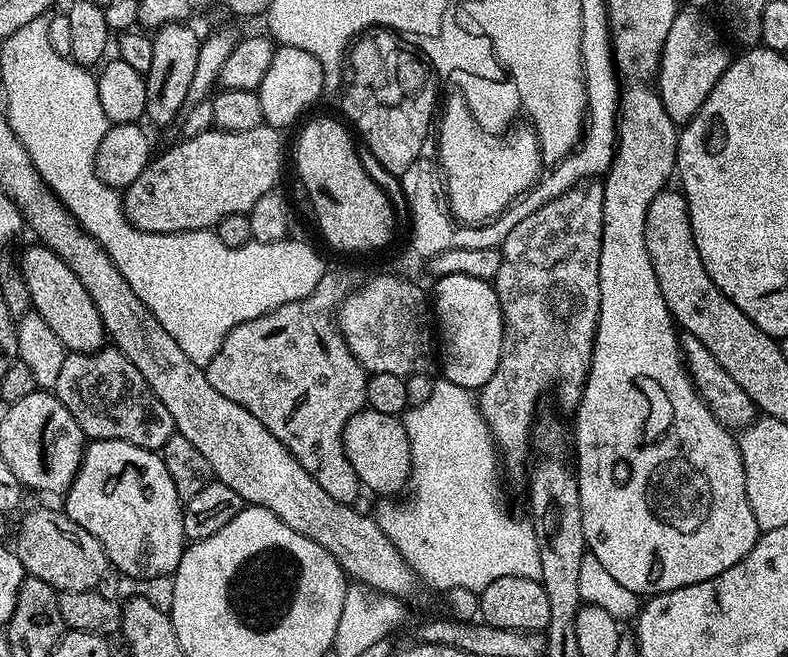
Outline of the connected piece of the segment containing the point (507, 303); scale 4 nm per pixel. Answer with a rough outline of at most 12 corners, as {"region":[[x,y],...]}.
{"region":[[604,186],[522,218],[494,281],[504,345],[480,413],[530,456],[547,388],[575,409],[600,313]]}

